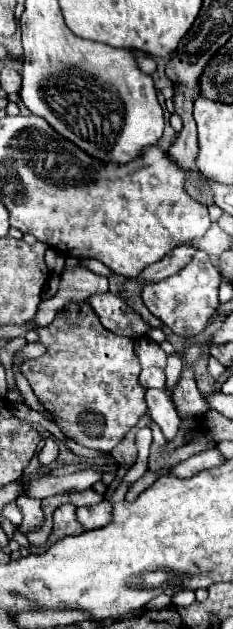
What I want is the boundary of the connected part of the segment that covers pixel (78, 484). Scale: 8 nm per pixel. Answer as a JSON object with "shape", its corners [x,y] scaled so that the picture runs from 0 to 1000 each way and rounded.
{"shape":[[[395,744],[318,750],[292,757],[197,757],[197,760],[172,760],[163,766],[129,766],[129,773],[112,773],[112,789],[189,795],[189,792],[240,789],[240,785],[352,782],[352,779],[395,776],[412,766],[429,766],[438,757],[446,757],[446,750],[395,747]]]}

